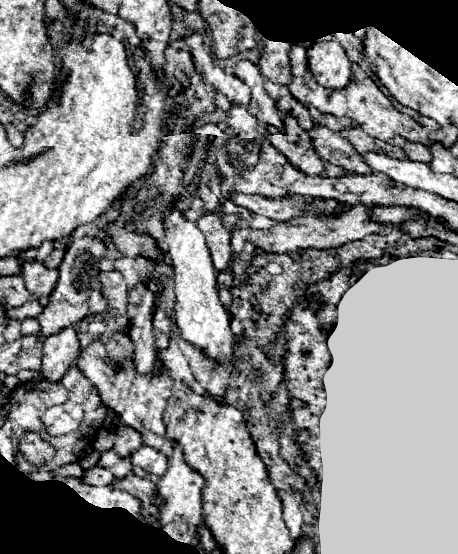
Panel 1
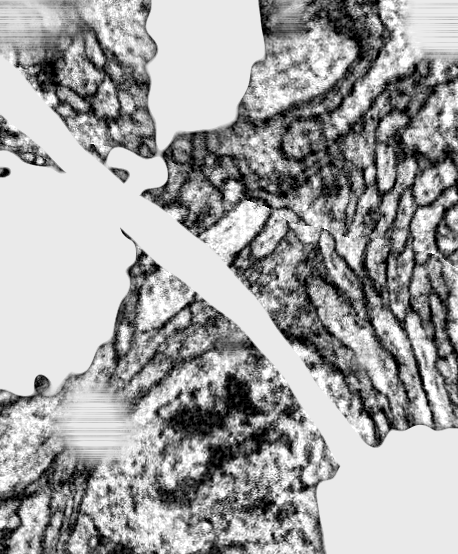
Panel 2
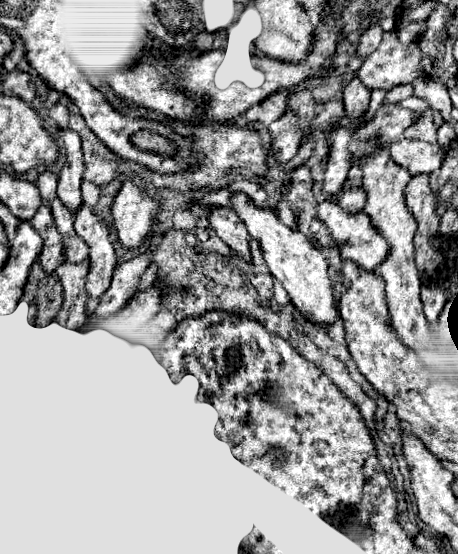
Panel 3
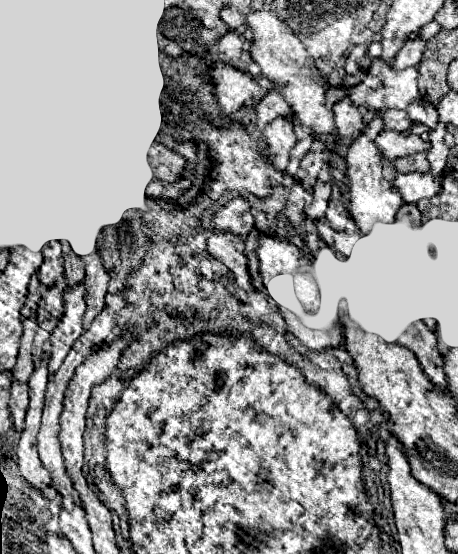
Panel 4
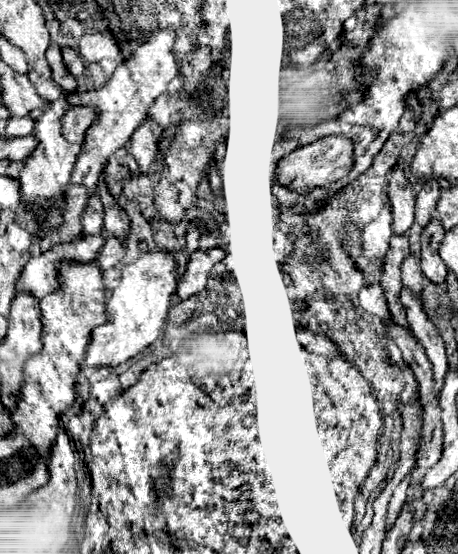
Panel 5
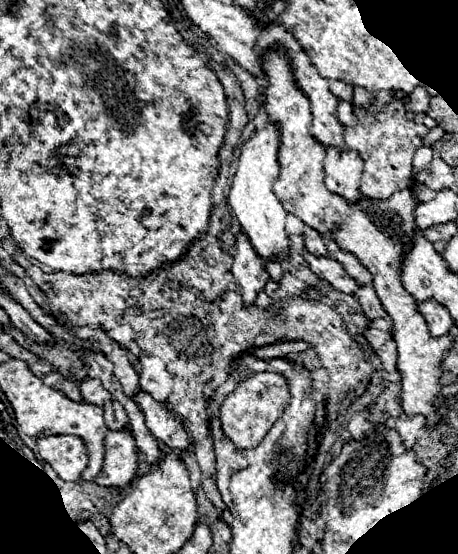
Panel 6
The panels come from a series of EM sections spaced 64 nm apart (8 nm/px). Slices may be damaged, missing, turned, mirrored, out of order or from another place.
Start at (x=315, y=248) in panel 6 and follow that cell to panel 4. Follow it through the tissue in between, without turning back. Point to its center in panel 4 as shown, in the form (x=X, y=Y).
(x=312, y=242)

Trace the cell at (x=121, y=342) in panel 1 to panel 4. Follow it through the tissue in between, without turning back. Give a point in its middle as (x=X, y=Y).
(x=338, y=216)

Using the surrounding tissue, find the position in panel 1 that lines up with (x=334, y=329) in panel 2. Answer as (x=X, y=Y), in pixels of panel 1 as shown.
(x=341, y=237)

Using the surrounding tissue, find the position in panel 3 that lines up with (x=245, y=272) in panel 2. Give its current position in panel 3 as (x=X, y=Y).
(x=250, y=263)

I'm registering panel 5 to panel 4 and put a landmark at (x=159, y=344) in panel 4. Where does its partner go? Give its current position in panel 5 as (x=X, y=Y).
(x=327, y=336)

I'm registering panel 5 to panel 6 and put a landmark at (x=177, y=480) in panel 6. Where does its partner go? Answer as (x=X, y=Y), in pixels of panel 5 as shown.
(x=426, y=157)

